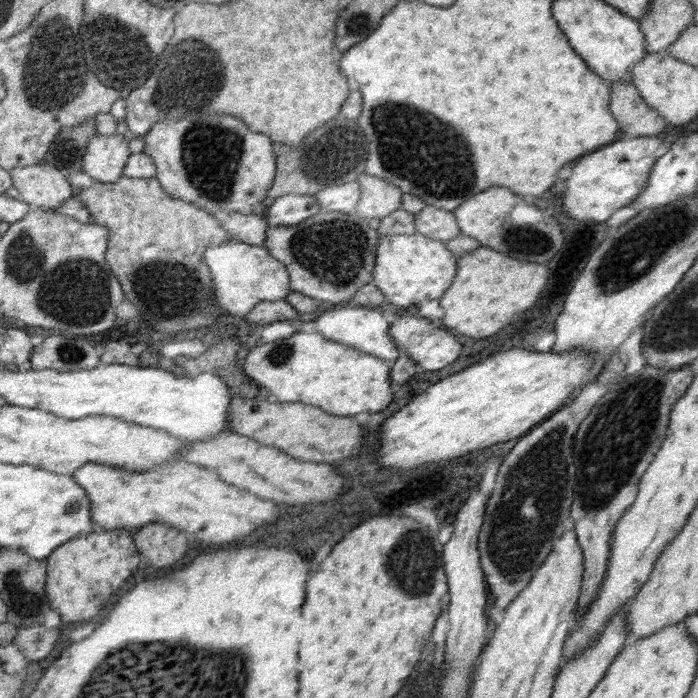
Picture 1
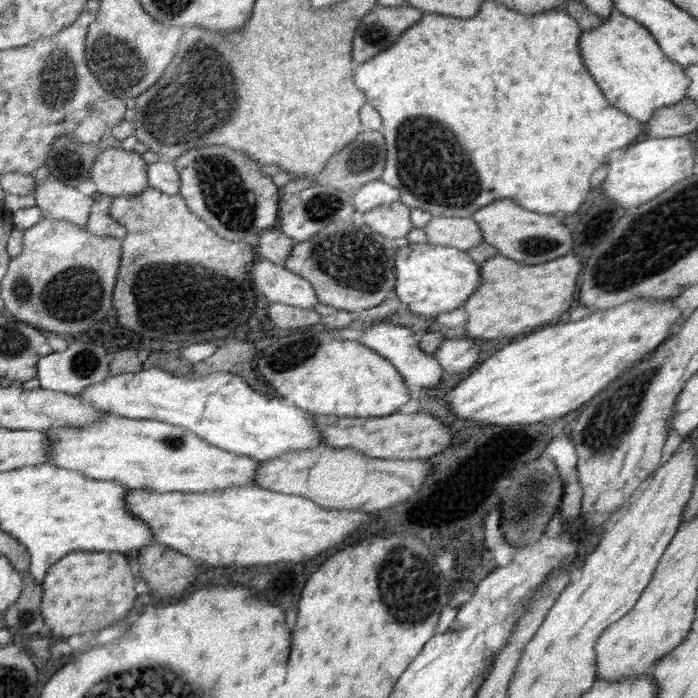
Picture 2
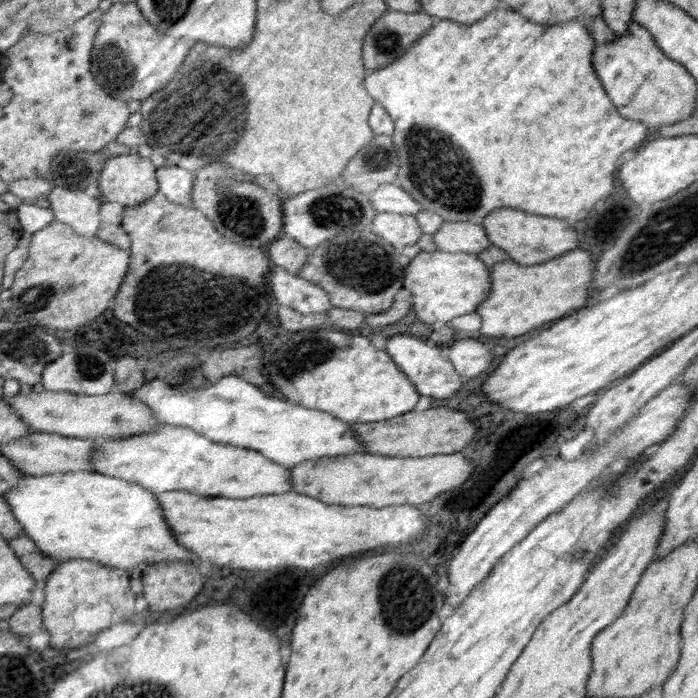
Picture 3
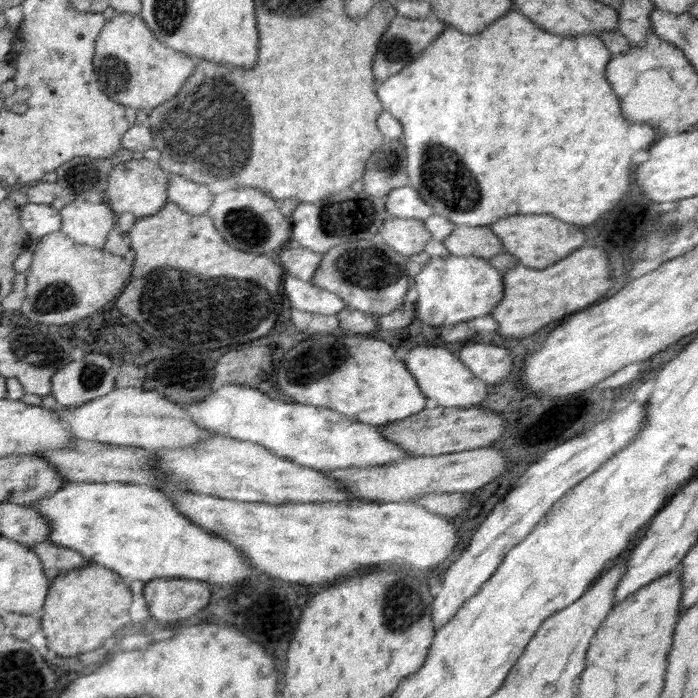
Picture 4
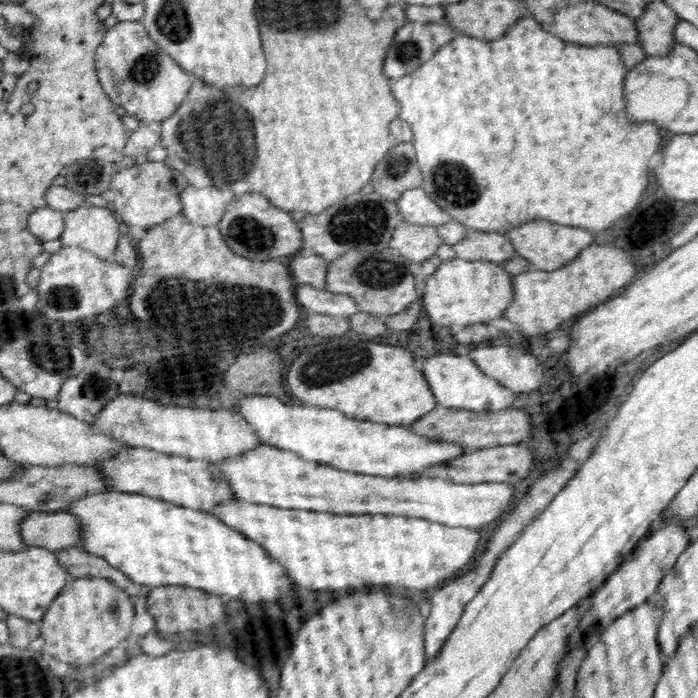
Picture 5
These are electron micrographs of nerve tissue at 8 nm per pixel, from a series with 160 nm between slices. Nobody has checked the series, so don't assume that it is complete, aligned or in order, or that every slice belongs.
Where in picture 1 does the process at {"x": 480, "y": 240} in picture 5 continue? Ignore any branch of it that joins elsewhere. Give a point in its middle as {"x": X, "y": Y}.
{"x": 439, "y": 224}

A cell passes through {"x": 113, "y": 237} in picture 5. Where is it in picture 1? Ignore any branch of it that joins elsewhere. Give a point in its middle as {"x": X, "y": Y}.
{"x": 44, "y": 186}

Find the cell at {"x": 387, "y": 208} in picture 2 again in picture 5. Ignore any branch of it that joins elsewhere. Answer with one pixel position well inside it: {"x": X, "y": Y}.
{"x": 420, "y": 243}

